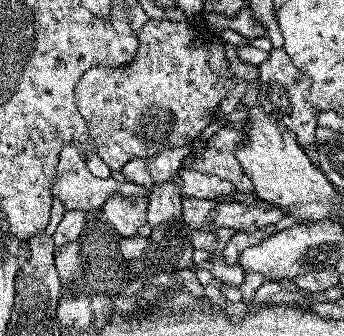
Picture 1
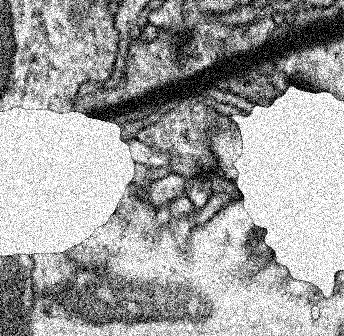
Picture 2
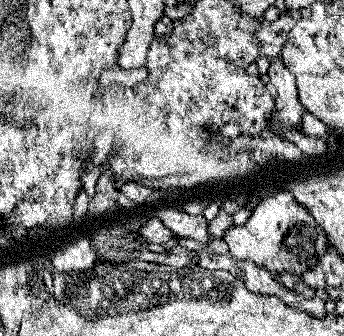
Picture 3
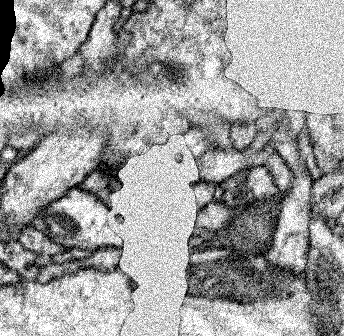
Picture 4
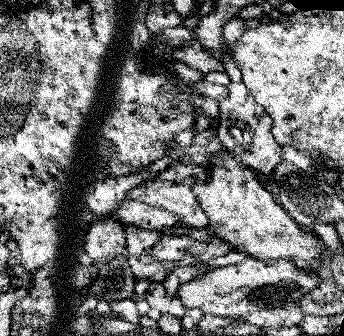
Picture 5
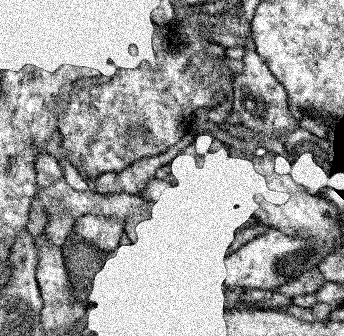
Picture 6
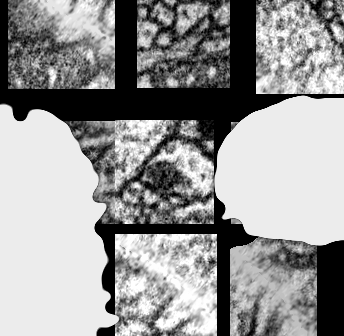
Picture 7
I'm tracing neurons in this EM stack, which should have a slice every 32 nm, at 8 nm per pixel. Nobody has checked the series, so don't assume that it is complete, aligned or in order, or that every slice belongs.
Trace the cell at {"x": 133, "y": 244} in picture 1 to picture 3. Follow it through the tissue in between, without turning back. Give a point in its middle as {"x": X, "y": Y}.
{"x": 154, "y": 232}

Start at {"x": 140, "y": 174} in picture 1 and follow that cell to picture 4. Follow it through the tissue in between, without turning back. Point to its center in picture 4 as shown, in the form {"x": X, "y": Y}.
{"x": 241, "y": 136}

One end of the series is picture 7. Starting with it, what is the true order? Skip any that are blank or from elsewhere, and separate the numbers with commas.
7, 3, 4, 2, 6, 5, 1

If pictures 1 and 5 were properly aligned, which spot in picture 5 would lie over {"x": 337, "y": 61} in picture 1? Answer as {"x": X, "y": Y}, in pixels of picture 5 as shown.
{"x": 299, "y": 98}

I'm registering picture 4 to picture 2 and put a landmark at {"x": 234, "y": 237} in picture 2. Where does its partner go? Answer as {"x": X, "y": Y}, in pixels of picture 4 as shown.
{"x": 86, "y": 222}

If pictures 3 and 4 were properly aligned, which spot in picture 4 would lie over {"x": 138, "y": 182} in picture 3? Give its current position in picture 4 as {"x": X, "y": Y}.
{"x": 245, "y": 124}

